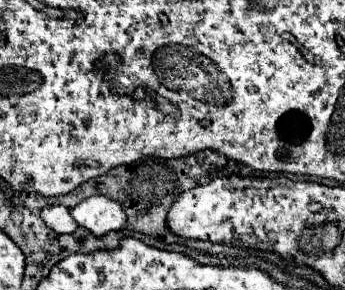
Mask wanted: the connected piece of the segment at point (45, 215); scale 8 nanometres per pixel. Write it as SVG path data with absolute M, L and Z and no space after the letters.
M50 205L44 207L40 217L48 227L52 227L56 233L74 233L78 229L76 221L72 219L70 211L64 205Z

